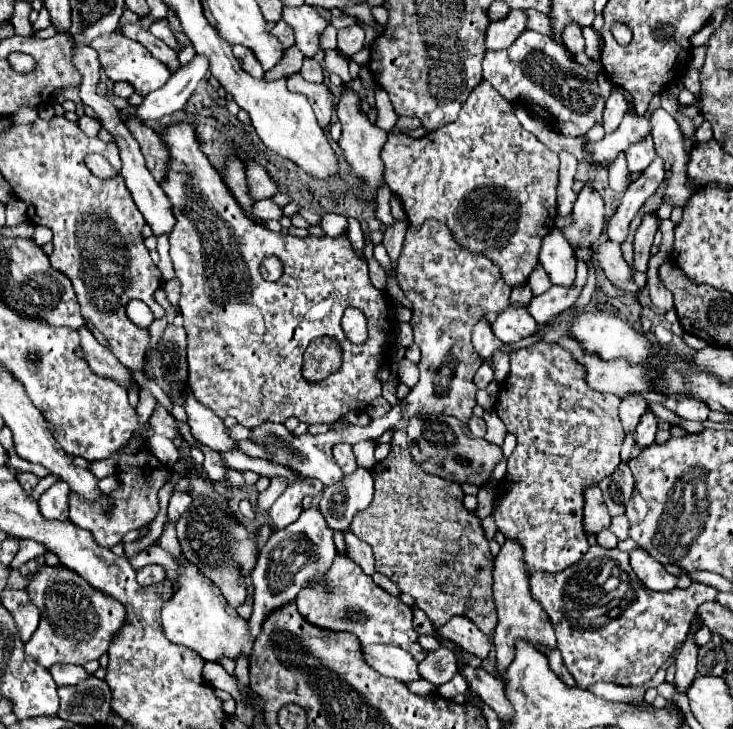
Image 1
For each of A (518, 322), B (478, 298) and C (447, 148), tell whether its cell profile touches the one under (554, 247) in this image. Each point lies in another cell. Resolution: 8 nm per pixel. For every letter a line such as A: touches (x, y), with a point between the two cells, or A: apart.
A: apart
B: apart
C: touches (541, 243)

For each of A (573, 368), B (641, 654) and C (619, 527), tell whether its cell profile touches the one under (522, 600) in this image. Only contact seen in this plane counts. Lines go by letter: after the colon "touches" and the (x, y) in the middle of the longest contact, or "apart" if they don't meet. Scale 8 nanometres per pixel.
A: touches (523, 551)
B: touches (543, 608)
C: apart

